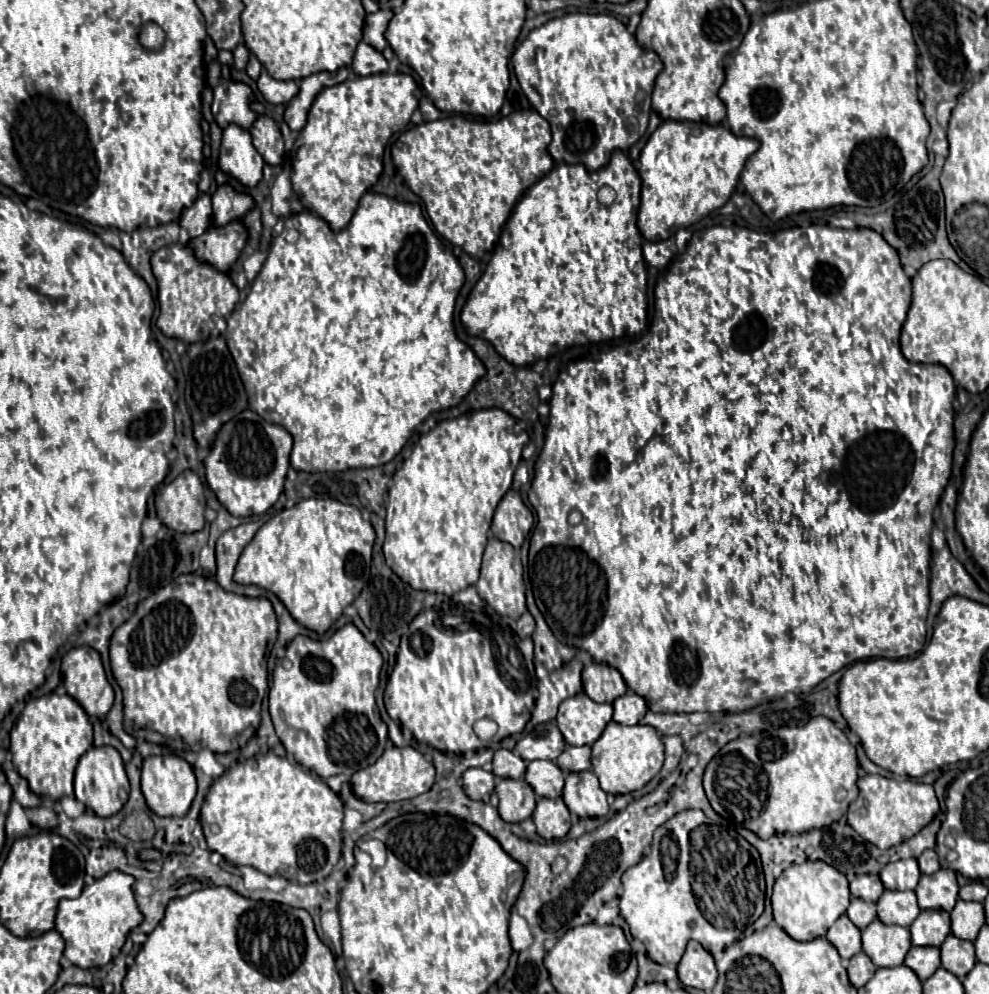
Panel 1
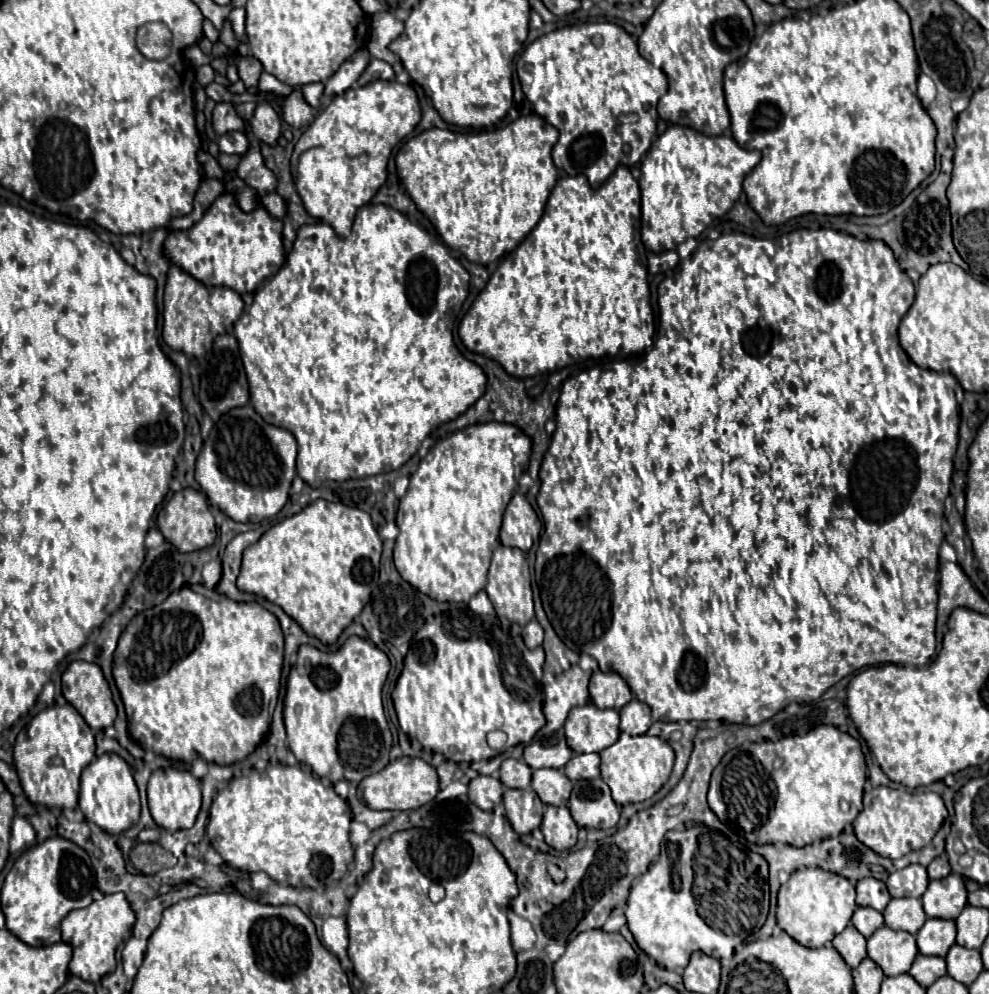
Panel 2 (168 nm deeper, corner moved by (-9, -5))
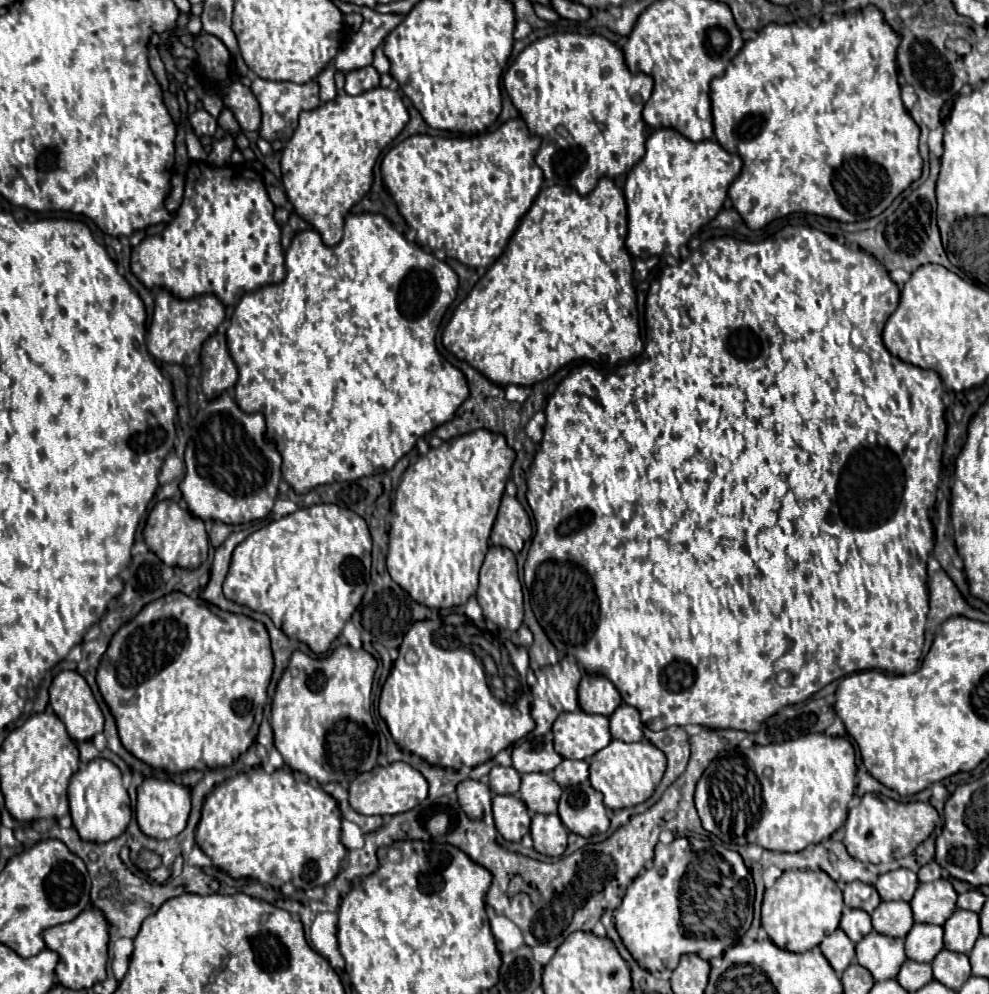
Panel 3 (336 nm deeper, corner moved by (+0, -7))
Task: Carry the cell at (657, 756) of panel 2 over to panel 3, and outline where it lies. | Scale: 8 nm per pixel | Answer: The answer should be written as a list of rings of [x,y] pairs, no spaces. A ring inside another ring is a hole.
[[[612,740],[606,748],[596,752],[590,758],[590,784],[594,790],[604,794],[606,808],[632,808],[642,804],[652,796],[656,786],[660,784],[666,770],[666,756],[650,742],[634,742],[626,744],[622,740]]]

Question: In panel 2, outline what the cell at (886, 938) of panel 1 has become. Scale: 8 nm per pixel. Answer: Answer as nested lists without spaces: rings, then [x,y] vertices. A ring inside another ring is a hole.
[[[889,926],[879,928],[867,940],[867,956],[881,966],[885,976],[899,976],[909,972],[917,956],[915,936],[903,930],[891,930]]]

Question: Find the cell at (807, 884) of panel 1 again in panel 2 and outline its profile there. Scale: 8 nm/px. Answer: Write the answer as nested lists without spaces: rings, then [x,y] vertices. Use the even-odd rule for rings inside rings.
[[[801,868],[793,872],[779,890],[777,924],[799,944],[807,948],[821,948],[825,942],[831,942],[839,932],[843,932],[843,928],[851,922],[855,908],[855,886],[847,878],[821,868]]]

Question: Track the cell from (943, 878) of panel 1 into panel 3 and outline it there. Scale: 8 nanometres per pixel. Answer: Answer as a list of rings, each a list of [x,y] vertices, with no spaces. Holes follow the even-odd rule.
[[[948,880],[920,884],[914,898],[910,900],[914,922],[942,926],[954,914],[956,898],[958,894]]]

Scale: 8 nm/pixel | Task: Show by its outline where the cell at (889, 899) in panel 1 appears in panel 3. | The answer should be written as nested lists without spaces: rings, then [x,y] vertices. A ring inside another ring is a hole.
[[[880,902],[872,914],[872,926],[878,934],[904,938],[914,924],[912,908],[908,902]]]

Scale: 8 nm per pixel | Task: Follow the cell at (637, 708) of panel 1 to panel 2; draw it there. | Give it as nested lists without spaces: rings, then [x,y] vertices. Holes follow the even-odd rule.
[[[633,698],[629,704],[625,704],[621,708],[621,730],[637,736],[637,734],[645,734],[651,726],[651,708],[647,704],[643,704],[641,700]]]

